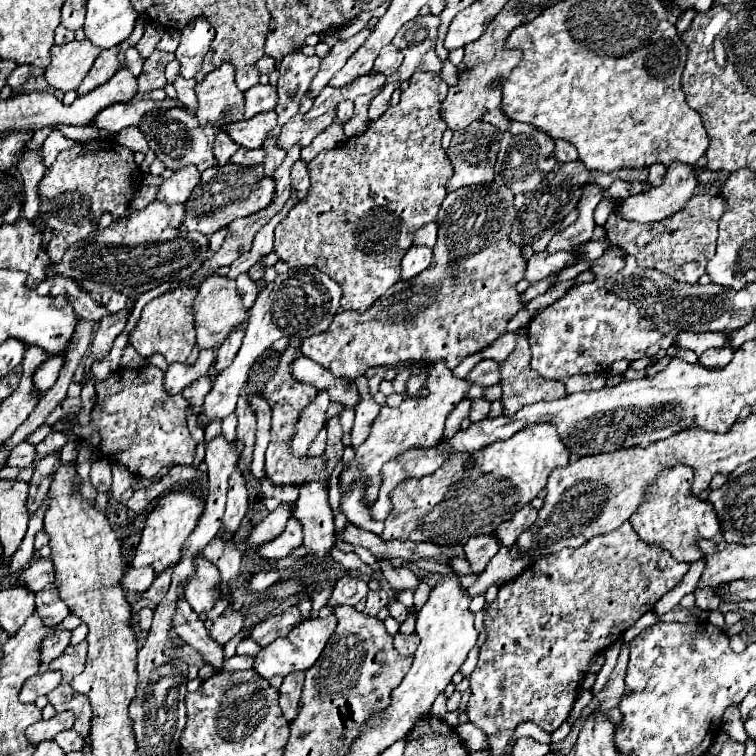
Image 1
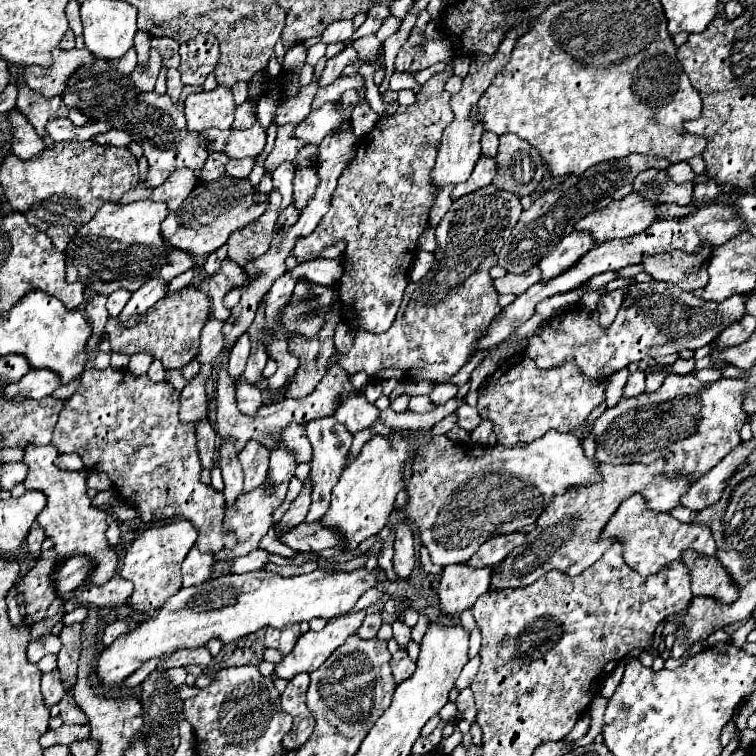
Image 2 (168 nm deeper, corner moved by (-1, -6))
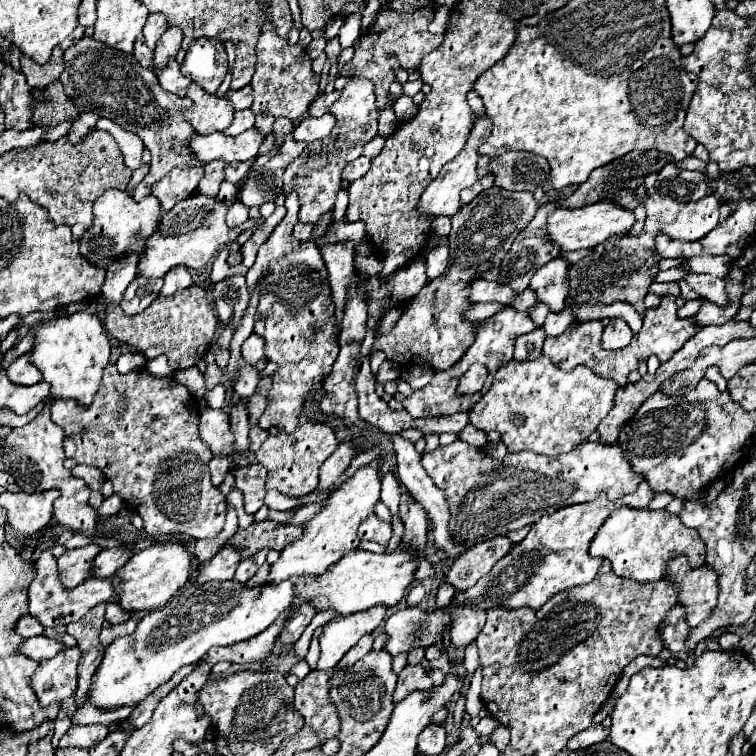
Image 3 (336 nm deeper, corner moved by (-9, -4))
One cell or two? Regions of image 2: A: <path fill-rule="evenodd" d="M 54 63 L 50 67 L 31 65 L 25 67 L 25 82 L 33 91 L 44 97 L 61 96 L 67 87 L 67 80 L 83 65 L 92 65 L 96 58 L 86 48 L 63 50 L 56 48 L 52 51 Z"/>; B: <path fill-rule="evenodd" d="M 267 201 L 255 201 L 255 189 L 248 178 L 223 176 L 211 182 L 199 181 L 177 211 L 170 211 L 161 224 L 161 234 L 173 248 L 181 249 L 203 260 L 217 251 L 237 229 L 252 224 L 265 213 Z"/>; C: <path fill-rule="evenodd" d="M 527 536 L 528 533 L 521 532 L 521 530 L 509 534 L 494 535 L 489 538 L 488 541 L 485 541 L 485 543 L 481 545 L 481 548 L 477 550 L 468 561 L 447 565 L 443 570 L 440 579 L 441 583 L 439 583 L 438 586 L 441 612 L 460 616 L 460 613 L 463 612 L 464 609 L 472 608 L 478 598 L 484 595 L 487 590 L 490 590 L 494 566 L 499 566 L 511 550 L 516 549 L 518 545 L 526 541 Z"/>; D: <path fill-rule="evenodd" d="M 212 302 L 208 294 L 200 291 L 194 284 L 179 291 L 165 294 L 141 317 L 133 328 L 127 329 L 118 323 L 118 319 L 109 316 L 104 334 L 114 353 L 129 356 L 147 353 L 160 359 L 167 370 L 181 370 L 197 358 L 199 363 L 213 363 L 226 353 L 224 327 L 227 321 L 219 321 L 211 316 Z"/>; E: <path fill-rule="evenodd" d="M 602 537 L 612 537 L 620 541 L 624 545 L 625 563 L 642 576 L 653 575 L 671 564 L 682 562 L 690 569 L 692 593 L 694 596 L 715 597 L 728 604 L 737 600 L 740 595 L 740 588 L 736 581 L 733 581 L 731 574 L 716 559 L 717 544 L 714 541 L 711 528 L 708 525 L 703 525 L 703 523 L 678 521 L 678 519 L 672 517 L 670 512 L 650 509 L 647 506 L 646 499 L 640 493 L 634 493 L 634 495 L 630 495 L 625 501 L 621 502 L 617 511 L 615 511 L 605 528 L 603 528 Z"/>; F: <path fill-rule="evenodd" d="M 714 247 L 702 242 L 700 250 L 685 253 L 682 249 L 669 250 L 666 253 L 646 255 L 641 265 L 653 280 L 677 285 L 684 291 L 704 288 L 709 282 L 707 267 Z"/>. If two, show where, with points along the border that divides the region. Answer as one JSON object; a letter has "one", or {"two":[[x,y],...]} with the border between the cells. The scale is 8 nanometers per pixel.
{"A":"one","B":"one","C":{"two":[[465,562],[472,566],[493,566]]},"D":{"two":[[210,315],[200,330],[196,357]]},"E":{"two":[[715,556],[702,554],[694,548],[688,548],[681,555],[682,561]]},"F":"one"}

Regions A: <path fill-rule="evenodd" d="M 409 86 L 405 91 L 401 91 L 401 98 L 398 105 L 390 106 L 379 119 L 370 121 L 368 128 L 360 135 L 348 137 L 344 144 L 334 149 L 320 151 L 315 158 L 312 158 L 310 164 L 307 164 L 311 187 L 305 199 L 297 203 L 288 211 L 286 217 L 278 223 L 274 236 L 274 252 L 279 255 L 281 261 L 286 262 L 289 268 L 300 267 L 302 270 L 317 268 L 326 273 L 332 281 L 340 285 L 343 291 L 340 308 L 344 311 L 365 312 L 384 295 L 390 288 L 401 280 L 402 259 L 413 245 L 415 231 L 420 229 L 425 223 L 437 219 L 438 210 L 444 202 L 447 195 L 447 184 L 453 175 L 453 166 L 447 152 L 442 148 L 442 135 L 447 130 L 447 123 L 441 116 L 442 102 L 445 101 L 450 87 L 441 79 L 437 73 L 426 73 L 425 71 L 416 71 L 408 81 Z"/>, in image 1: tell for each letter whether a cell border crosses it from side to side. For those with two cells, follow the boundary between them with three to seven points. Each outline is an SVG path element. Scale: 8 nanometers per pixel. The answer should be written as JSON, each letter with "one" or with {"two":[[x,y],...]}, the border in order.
{"A":"one"}

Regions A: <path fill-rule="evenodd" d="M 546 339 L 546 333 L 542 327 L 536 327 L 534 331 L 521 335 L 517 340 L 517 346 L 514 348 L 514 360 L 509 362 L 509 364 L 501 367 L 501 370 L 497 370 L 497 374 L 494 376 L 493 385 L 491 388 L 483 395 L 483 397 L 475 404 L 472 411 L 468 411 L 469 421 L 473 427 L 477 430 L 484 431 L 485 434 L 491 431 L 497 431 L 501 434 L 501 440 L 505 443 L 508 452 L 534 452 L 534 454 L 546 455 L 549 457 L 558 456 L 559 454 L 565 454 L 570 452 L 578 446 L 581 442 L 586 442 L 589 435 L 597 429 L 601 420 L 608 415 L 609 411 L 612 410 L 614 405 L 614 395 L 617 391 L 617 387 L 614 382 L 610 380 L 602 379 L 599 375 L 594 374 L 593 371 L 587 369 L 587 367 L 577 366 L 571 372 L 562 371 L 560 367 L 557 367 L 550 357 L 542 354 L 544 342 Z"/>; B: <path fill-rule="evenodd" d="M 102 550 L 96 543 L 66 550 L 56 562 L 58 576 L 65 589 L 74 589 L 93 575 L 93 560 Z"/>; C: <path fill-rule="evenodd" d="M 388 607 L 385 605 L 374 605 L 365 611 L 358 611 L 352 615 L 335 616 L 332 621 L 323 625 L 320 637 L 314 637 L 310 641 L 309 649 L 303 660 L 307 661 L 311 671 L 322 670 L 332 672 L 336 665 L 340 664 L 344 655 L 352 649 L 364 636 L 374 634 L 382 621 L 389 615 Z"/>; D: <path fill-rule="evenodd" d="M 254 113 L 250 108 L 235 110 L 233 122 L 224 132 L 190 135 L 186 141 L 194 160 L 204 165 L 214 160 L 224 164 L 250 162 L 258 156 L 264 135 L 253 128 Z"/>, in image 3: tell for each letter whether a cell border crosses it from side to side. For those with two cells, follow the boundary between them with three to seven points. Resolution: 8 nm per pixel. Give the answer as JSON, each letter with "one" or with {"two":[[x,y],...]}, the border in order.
{"A":{"two":[[542,354],[530,361],[515,359]]},"B":"one","C":{"two":[[318,638],[320,652],[317,661],[318,669]]},"D":{"two":[[252,128],[243,130],[235,135],[223,132]]}}

